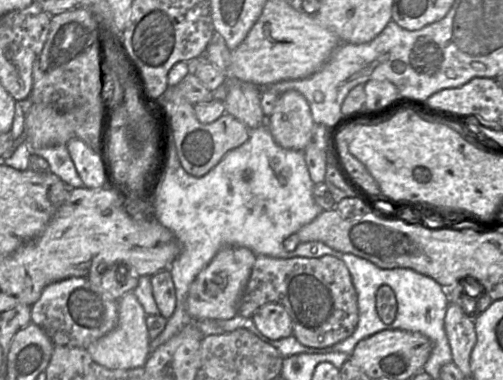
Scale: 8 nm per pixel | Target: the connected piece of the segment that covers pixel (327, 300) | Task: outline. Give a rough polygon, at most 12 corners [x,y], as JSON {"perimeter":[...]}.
{"perimeter":[[331,255],[257,256],[238,305],[281,304],[304,346],[358,324],[357,293]]}

